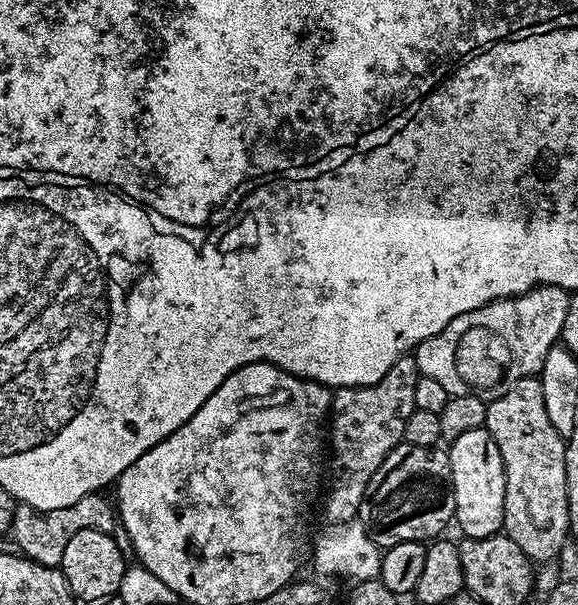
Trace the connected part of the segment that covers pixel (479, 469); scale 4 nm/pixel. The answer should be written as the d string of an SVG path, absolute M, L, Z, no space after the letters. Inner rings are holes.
M485 427L467 430L467 434L452 440L447 451L455 486L455 524L461 527L460 535L465 538L487 538L498 535L505 523L505 471L499 446L495 446L495 438L491 438Z

